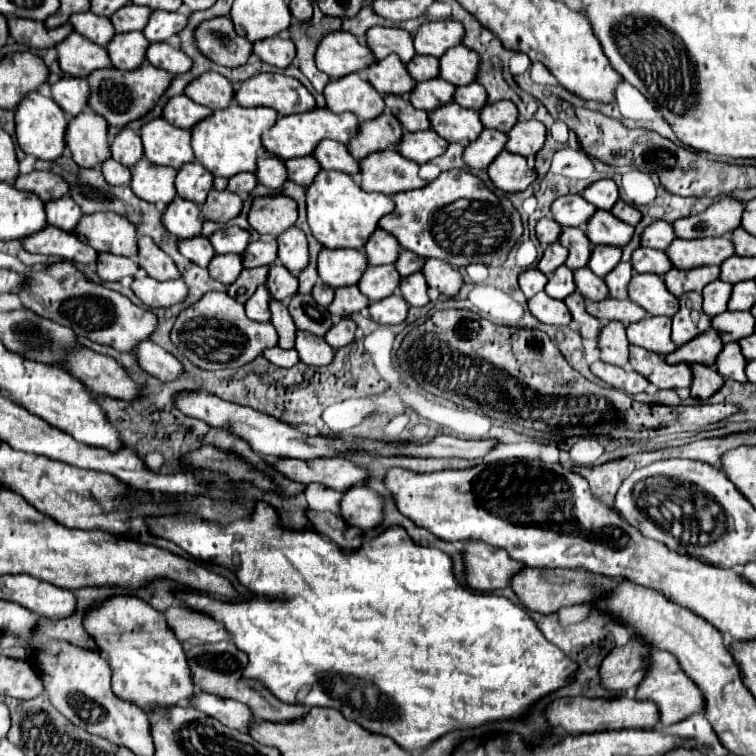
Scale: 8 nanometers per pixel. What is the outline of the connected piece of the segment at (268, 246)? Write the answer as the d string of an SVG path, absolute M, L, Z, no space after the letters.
M252 240L248 248L242 254L242 264L244 268L256 268L256 266L268 266L276 260L276 242L262 242L262 240Z

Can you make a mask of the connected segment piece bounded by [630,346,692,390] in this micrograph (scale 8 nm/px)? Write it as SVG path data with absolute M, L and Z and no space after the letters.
M630 346L630 366L656 388L688 388L692 382L688 364L666 364L662 356L640 346Z

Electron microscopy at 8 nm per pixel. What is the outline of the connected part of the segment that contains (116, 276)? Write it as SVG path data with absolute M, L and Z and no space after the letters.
M100 252L98 260L98 276L102 280L120 280L124 276L134 276L138 272L138 264L134 258L126 258L126 256L112 256L108 252Z

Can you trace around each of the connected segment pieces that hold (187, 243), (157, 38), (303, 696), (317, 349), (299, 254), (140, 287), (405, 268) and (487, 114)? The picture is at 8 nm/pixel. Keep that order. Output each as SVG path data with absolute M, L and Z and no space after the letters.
M196 236L192 240L178 240L178 252L202 268L206 268L214 256L214 248L204 236Z
M152 10L152 16L148 18L146 28L142 30L142 34L146 36L148 42L164 42L166 38L178 34L188 22L188 16L184 16L182 12L160 12L160 10Z
M262 500L254 502L254 512L248 518L234 520L226 526L222 526L214 520L206 520L198 514L190 514L190 512L148 516L146 524L148 524L148 530L152 536L166 538L166 540L182 546L184 552L188 552L190 556L194 556L198 560L212 562L212 564L224 566L228 570L234 570L234 566L238 564L238 570L234 570L234 574L236 574L238 582L244 588L248 588L248 592L250 592L248 600L232 600L232 602L230 600L216 600L208 594L198 594L198 592L190 592L190 590L178 590L176 596L192 610L204 612L224 626L224 630L230 634L230 642L236 644L236 648L240 648L240 652L244 652L248 656L248 666L246 666L244 678L260 680L278 700L288 702L288 704L336 708L348 720L356 720L360 726L368 728L370 732L390 736L392 740L396 740L398 746L402 746L406 750L414 750L414 748L422 750L430 742L434 742L436 738L440 738L442 734L446 734L450 730L476 728L476 726L482 726L484 722L524 716L532 702L536 702L538 698L546 696L548 692L564 686L568 682L566 678L576 672L576 664L560 648L556 648L554 644L550 644L544 638L544 634L538 630L538 626L528 616L524 606L514 604L512 600L502 598L502 596L462 588L452 574L450 556L438 548L424 548L424 546L414 544L402 526L388 526L376 536L364 536L360 548L356 548L352 552L342 552L336 542L326 540L316 530L290 532L290 530L282 528L278 510Z
M296 332L296 350L300 362L310 366L326 366L334 358L334 350L326 344L322 336L312 336L310 332Z
M292 226L288 228L288 232L282 232L276 242L278 258L292 274L298 274L308 266L308 240L302 230Z
M150 276L134 278L130 288L148 308L166 308L166 306L178 304L186 298L186 292L188 292L184 280L158 282L158 280L152 280Z
M400 250L400 260L396 260L396 270L400 272L400 276L410 276L412 272L418 272L424 264L424 258L416 256L414 252L408 250Z
M498 100L494 104L486 104L480 112L480 122L484 128L494 128L500 132L508 132L516 124L516 106L510 100Z

